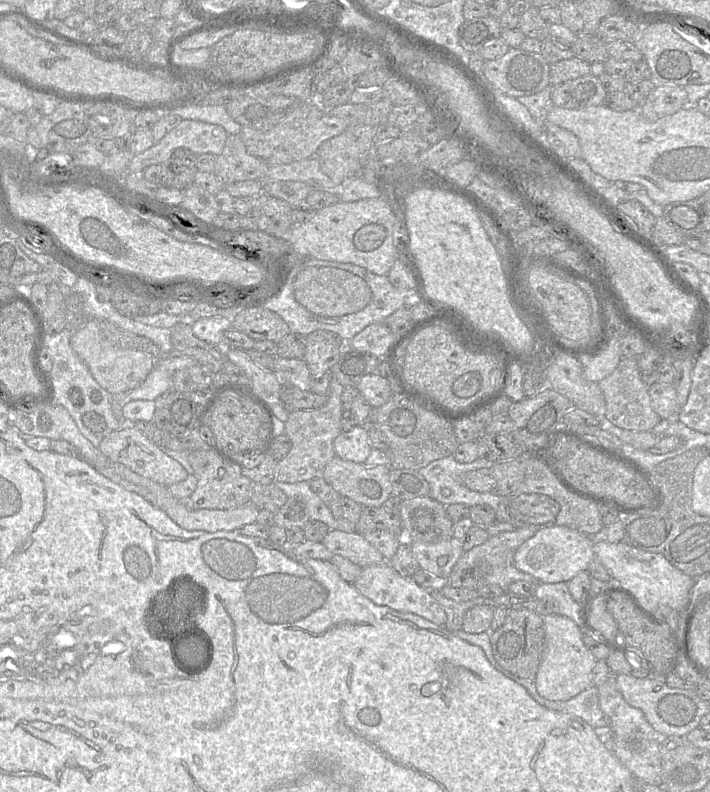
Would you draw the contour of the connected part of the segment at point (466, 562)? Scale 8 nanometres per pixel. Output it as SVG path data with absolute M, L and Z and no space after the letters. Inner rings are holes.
M515 528L512 531L502 532L489 539L481 545L475 546L469 551L464 552L457 563L454 565L447 584L455 588L465 588L480 590L487 585L498 585L504 591L508 586L519 580L529 583L539 584L532 575L518 570L514 565L514 554L516 550L539 529Z

